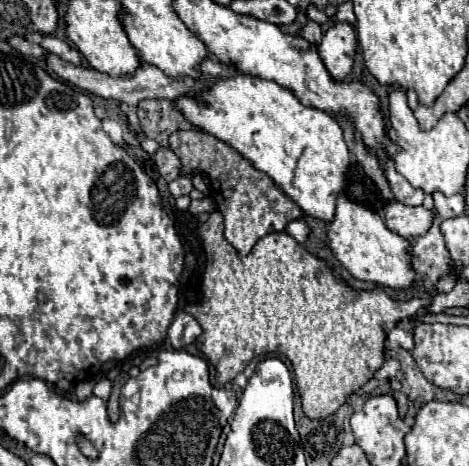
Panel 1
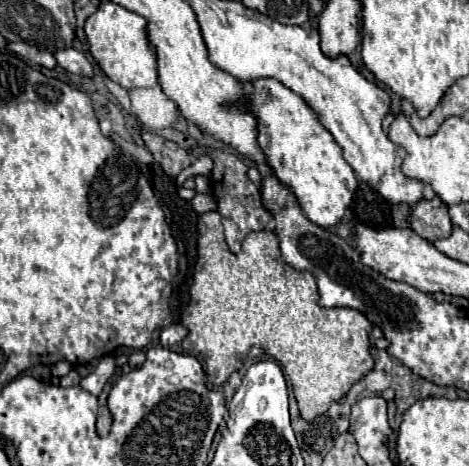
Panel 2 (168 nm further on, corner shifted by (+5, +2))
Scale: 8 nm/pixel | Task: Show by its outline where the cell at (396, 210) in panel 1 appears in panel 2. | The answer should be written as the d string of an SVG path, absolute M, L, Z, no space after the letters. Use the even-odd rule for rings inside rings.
M439 198L419 200L409 212L409 228L421 238L433 242L451 234L451 220L445 204Z

